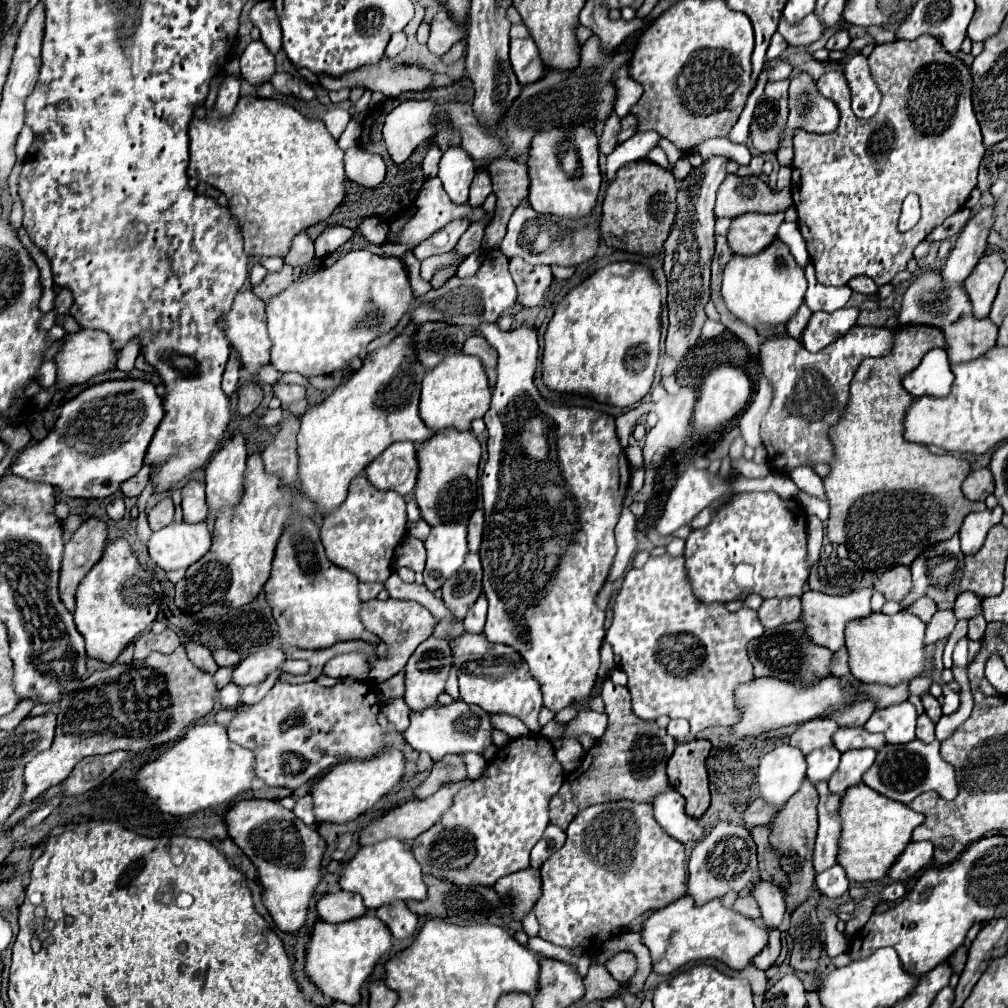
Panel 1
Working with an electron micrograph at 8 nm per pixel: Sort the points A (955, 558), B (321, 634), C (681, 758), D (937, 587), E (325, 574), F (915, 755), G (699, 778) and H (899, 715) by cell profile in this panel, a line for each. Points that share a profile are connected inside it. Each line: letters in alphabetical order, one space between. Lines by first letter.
A D
B E
C G
F
H

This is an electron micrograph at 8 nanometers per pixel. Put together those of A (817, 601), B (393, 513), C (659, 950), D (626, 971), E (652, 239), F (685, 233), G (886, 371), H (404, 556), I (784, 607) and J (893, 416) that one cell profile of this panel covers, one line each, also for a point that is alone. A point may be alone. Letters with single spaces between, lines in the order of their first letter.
A
B
C
D
E
F
G J
H
I

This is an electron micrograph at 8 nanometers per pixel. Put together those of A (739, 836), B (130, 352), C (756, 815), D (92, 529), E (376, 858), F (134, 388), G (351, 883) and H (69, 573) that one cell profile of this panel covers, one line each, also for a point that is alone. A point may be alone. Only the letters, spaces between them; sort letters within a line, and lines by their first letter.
A
B
C
D H
E G
F

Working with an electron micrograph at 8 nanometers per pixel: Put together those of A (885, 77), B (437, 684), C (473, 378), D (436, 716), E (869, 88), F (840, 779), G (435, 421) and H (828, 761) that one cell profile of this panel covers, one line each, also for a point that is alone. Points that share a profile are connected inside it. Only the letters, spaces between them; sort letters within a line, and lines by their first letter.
A
B
C G
D
E
F
H

